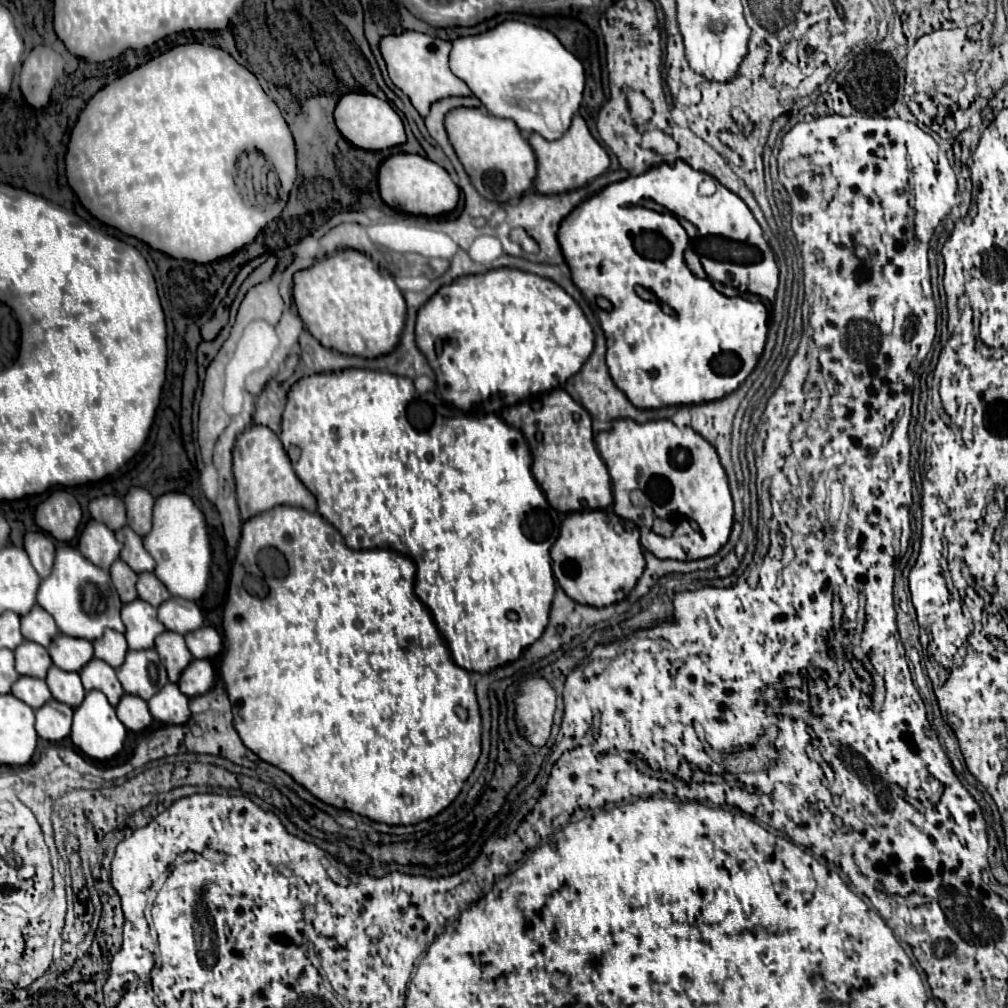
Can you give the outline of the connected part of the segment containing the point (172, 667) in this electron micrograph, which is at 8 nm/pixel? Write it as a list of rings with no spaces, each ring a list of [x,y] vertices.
[[[163,631],[163,635],[157,635],[155,639],[155,651],[163,659],[163,665],[169,673],[169,681],[177,683],[181,671],[189,665],[193,655],[189,653],[183,635],[173,631]]]

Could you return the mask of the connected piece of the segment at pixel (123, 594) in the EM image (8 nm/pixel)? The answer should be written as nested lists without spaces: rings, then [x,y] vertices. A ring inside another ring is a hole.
[[[117,559],[111,569],[109,569],[109,575],[111,575],[111,581],[119,593],[119,599],[123,603],[131,603],[133,599],[137,599],[137,589],[135,589],[135,583],[137,583],[137,573],[127,567],[127,563],[123,563],[121,559]]]

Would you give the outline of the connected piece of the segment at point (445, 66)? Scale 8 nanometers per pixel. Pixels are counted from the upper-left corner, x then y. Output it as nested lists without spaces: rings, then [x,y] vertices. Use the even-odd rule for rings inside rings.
[[[403,31],[399,35],[387,35],[379,41],[379,51],[385,59],[391,81],[411,99],[419,115],[427,115],[433,101],[449,95],[469,95],[469,87],[451,73],[449,51],[451,43],[439,37],[431,37],[419,31]]]

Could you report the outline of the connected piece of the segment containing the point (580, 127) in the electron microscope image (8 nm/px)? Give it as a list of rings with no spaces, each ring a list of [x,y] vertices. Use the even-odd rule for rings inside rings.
[[[581,115],[573,117],[571,127],[557,141],[547,141],[539,133],[531,133],[529,143],[537,157],[537,175],[535,175],[533,187],[545,195],[565,193],[565,191],[583,187],[585,183],[593,181],[595,177],[599,177],[601,173],[605,173],[609,169],[607,151],[593,139],[593,135],[587,129],[587,123]]]

